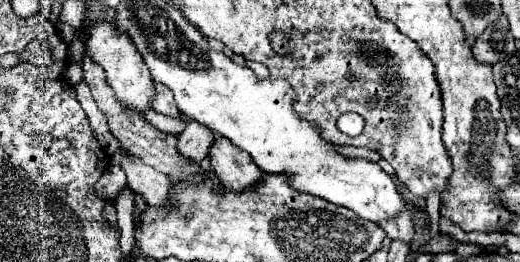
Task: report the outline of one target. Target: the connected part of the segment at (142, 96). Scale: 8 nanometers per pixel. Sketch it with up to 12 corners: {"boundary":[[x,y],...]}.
{"boundary":[[115,22],[91,28],[89,56],[115,96],[145,114],[149,68]]}

